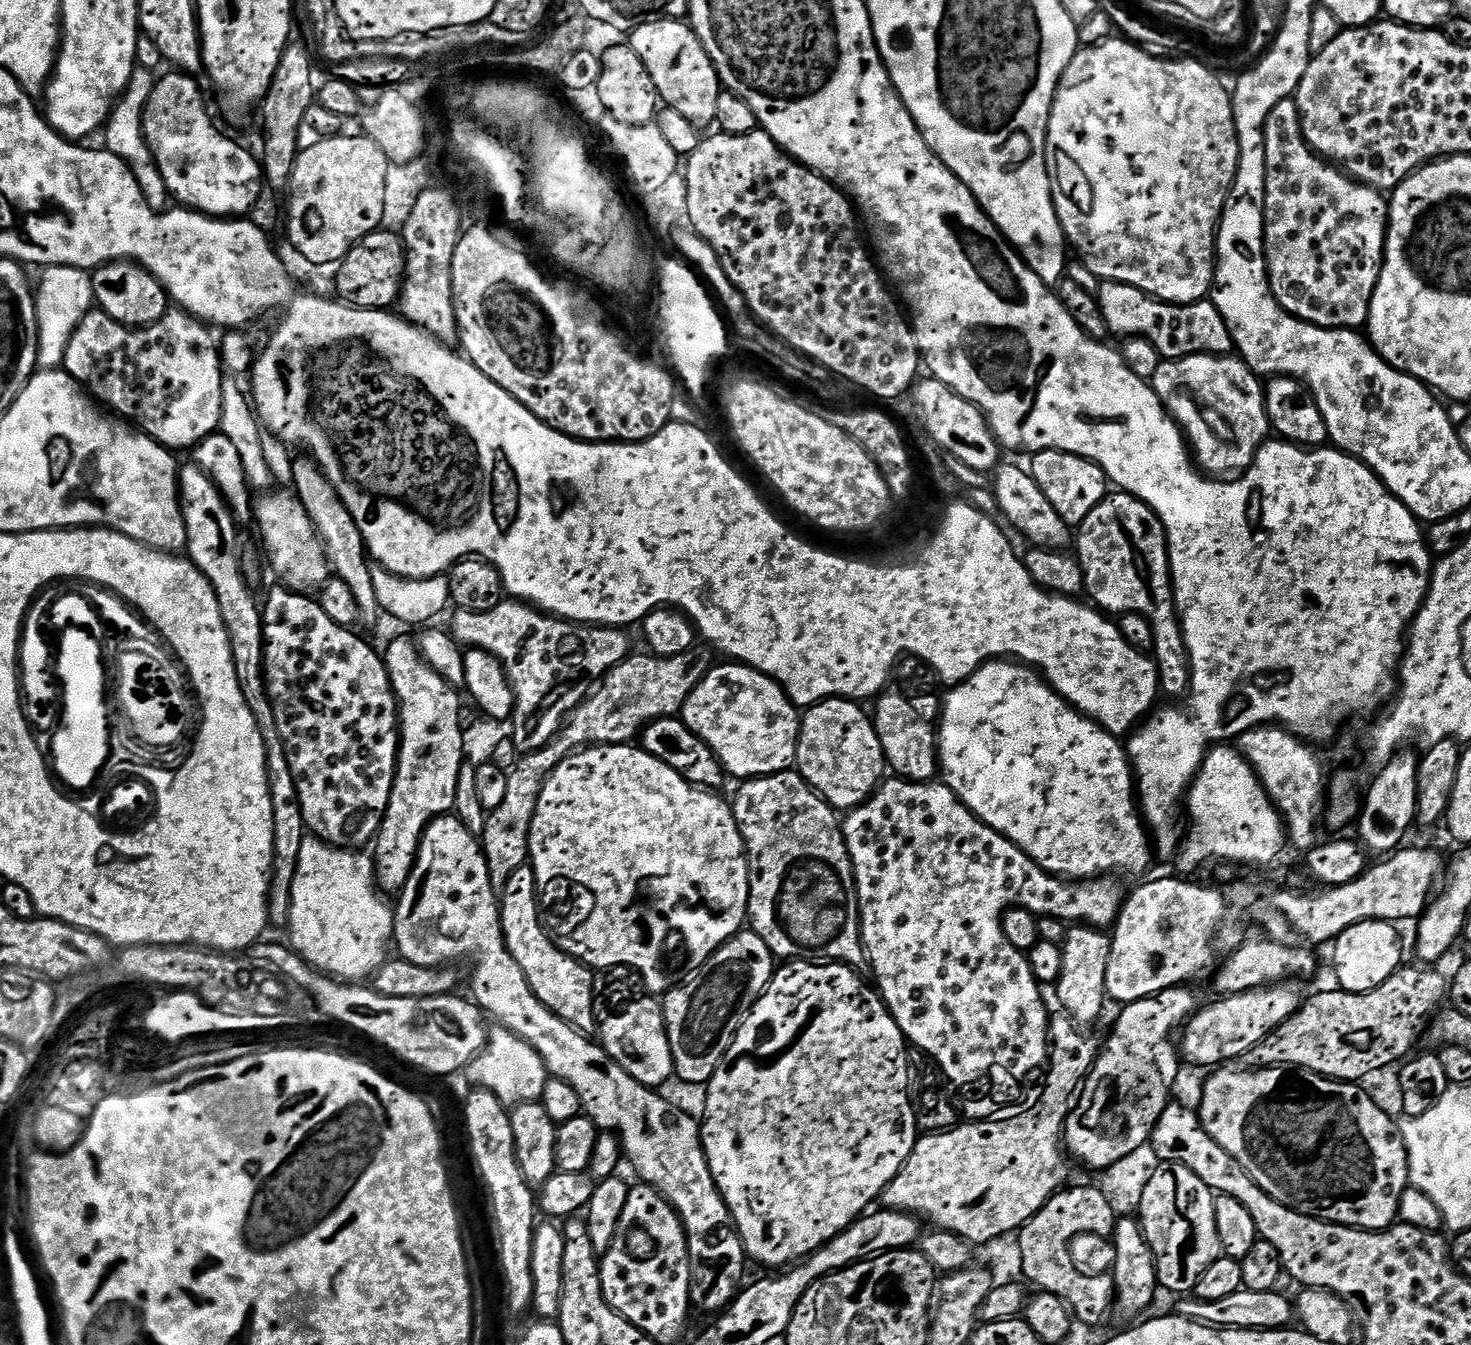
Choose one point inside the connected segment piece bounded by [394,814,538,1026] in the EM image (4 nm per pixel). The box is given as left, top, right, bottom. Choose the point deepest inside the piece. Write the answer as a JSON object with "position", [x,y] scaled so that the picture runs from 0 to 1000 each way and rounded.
{"position":[305,676]}

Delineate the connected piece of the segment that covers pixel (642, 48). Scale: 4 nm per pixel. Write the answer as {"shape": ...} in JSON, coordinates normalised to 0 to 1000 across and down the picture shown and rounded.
{"shape":[[[448,15],[447,16],[442,16],[434,19],[430,25],[428,25],[428,34],[431,37],[431,40],[434,40],[434,43],[436,43],[436,46],[439,49],[439,52],[442,52],[442,58],[445,58],[445,64],[446,65],[446,71],[453,80],[461,82],[461,85],[464,85],[466,88],[469,88],[469,91],[472,91],[474,95],[479,97],[481,96],[481,92],[483,94],[487,92],[487,83],[488,82],[488,73],[491,68],[489,61],[489,56],[487,54],[487,50],[483,46],[483,43],[480,40],[480,37],[477,34],[477,31],[473,28],[473,24],[466,17],[465,15]]]}

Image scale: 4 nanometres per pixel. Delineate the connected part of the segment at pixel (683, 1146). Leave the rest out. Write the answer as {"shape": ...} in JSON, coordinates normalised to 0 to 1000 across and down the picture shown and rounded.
{"shape":[[[386,769],[389,770],[361,770],[359,776],[367,784],[370,792],[373,793],[373,801],[387,804],[394,817],[396,829],[411,842],[418,842],[423,851],[424,859],[430,865],[434,877],[441,883],[451,889],[451,893],[462,904],[462,908],[468,924],[468,938],[469,938],[469,950],[470,951],[470,970],[479,975],[489,977],[500,965],[506,952],[506,940],[507,932],[498,909],[498,903],[483,873],[483,867],[480,864],[480,858],[476,845],[477,833],[465,828],[460,822],[450,816],[448,811],[434,806],[415,784],[409,779],[407,775],[400,769]]]}

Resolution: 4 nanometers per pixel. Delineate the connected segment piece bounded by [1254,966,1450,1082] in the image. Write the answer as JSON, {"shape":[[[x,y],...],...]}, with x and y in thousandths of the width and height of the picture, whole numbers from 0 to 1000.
{"shape":[[[952,718],[933,738],[918,738],[908,736],[908,738],[897,738],[892,741],[890,740],[879,755],[872,760],[869,766],[864,767],[854,778],[852,785],[853,787],[857,787],[856,793],[880,794],[901,800],[903,803],[927,804],[929,800],[933,800],[946,791],[951,792],[961,781],[959,779],[965,775],[965,770],[967,773],[972,759],[980,752],[979,746],[981,743],[982,746],[986,741],[986,729],[984,725],[976,723],[977,720],[973,718],[963,719],[965,720]]]}

